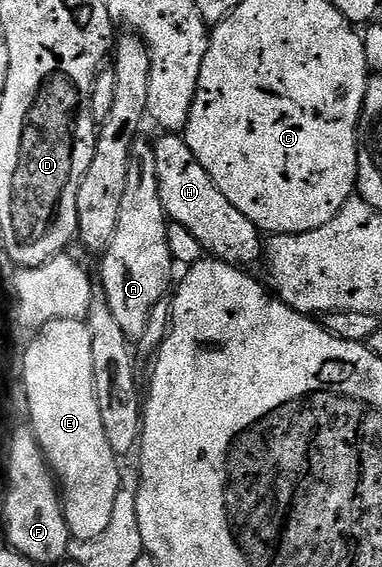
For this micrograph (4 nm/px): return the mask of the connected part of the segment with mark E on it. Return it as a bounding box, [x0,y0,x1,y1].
[24,319,120,542]

